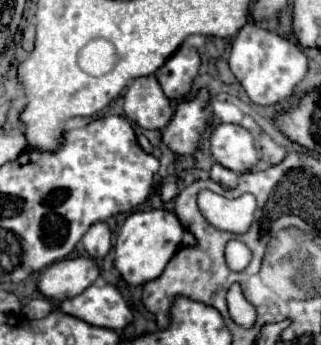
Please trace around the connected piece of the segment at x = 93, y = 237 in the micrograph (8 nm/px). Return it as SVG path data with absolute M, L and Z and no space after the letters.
M95 223L81 239L91 259L103 259L111 249L111 229L105 223Z

